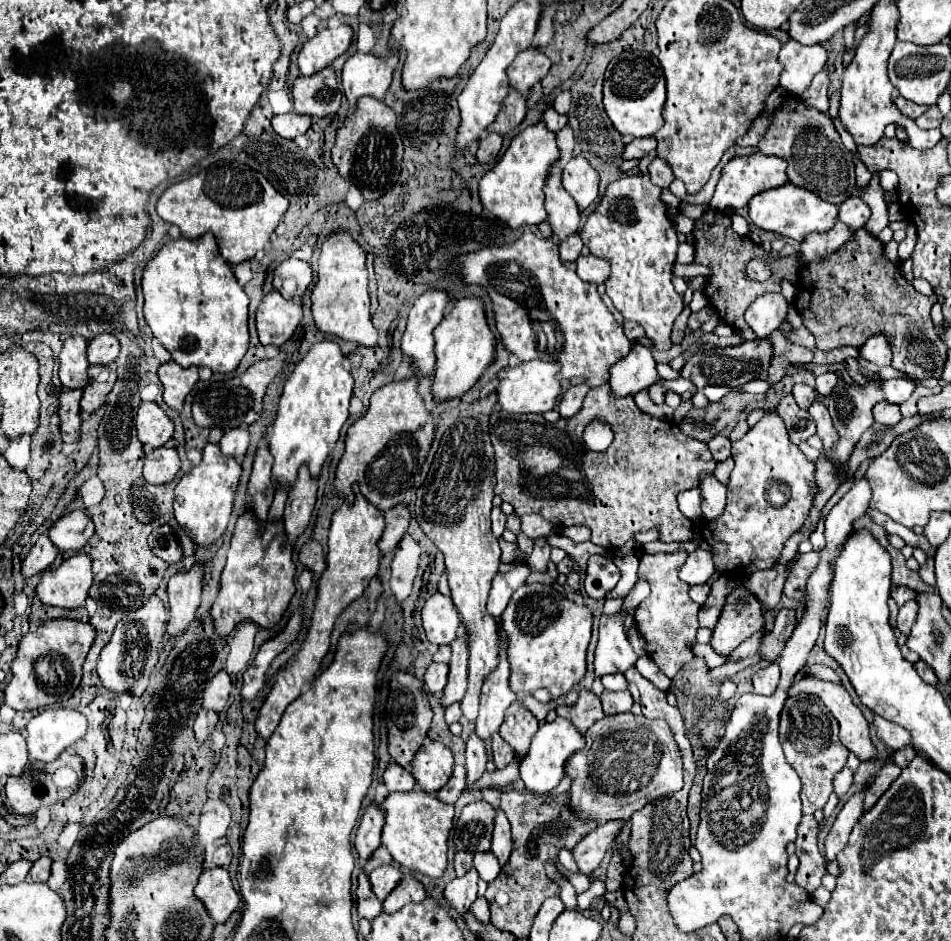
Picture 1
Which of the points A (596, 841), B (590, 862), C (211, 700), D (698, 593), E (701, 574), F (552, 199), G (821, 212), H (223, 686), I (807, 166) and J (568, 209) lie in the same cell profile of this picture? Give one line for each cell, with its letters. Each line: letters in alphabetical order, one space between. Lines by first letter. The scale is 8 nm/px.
A B
C H
D
E
F J
G
I

